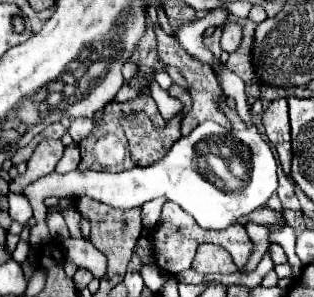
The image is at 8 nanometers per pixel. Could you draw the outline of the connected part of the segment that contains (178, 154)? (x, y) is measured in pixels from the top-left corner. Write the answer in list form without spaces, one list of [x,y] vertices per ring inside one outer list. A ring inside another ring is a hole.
[[[241,99],[241,103],[237,103],[237,113],[241,115],[243,121],[249,123],[249,129],[235,131],[215,123],[201,123],[187,137],[181,137],[163,159],[149,167],[135,167],[121,173],[97,173],[97,171],[71,171],[67,175],[51,173],[27,185],[23,189],[23,195],[29,199],[33,207],[33,216],[37,221],[37,224],[30,228],[30,244],[34,247],[43,247],[52,240],[45,222],[47,212],[43,205],[47,197],[87,195],[91,199],[97,199],[117,209],[133,209],[133,207],[141,207],[145,201],[151,201],[155,197],[165,197],[167,201],[177,203],[183,211],[195,217],[195,221],[205,229],[229,227],[239,217],[245,217],[251,211],[263,207],[277,189],[277,163],[269,145],[259,137],[259,129],[253,125],[249,117],[247,99]],[[233,153],[241,153],[245,157],[249,181],[239,183],[229,179],[227,159]]]

